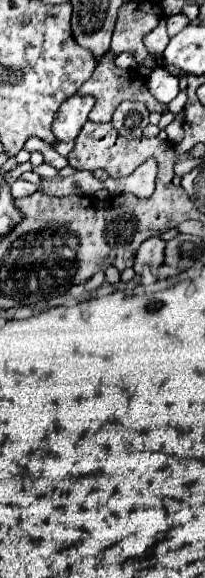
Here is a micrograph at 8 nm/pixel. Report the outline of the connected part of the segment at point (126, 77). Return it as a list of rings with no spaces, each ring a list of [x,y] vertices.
[[[108,52],[106,56],[102,56],[102,60],[98,62],[96,70],[92,72],[92,76],[80,86],[78,94],[80,94],[80,96],[90,94],[90,96],[96,98],[96,104],[94,104],[94,108],[92,108],[92,112],[90,112],[90,120],[94,120],[94,122],[110,122],[110,116],[114,114],[116,106],[118,106],[120,102],[124,102],[124,100],[140,100],[140,102],[146,104],[146,108],[148,108],[150,112],[160,112],[160,114],[164,114],[164,112],[168,110],[166,104],[160,104],[160,102],[156,102],[156,100],[152,98],[152,94],[150,94],[148,88],[146,88],[144,76],[140,76],[140,74],[132,72],[132,70],[120,70],[120,68],[116,68],[116,64],[114,64],[114,54],[110,54],[110,52]]]

